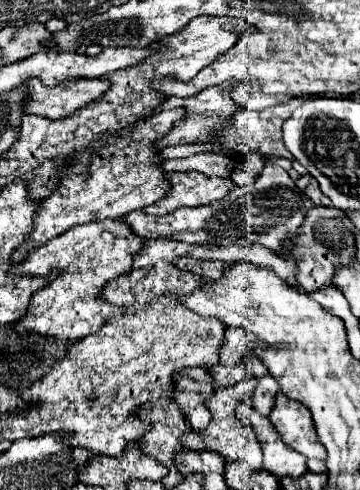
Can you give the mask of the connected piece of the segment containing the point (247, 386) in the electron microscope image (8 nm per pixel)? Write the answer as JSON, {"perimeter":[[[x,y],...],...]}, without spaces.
{"perimeter":[[[244,378],[240,380],[238,384],[234,386],[228,386],[224,390],[216,390],[216,394],[212,394],[212,398],[208,398],[208,408],[212,410],[214,414],[214,420],[208,424],[206,430],[200,430],[200,432],[192,432],[192,434],[186,434],[184,436],[184,446],[188,450],[208,450],[214,451],[218,454],[222,454],[228,462],[234,462],[234,460],[244,460],[244,462],[250,462],[252,468],[260,468],[262,466],[262,452],[260,452],[260,444],[256,442],[256,436],[254,432],[250,430],[250,426],[244,426],[234,410],[248,400],[248,392],[252,392],[256,388],[256,380],[254,378]]]}

